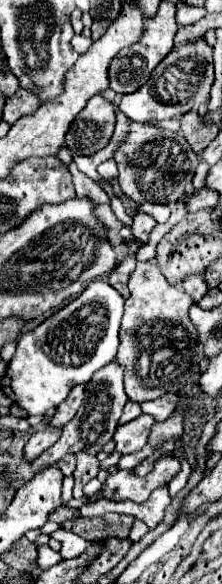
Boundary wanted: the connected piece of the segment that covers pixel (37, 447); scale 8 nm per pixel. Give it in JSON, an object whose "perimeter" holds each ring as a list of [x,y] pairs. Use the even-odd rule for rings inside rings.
{"perimeter":[[[45,428],[45,430],[35,432],[29,438],[29,442],[25,444],[25,448],[23,448],[23,458],[27,462],[35,460],[41,452],[45,452],[47,448],[51,448],[59,440],[59,436],[61,436],[61,430],[57,430],[57,428]]]}

